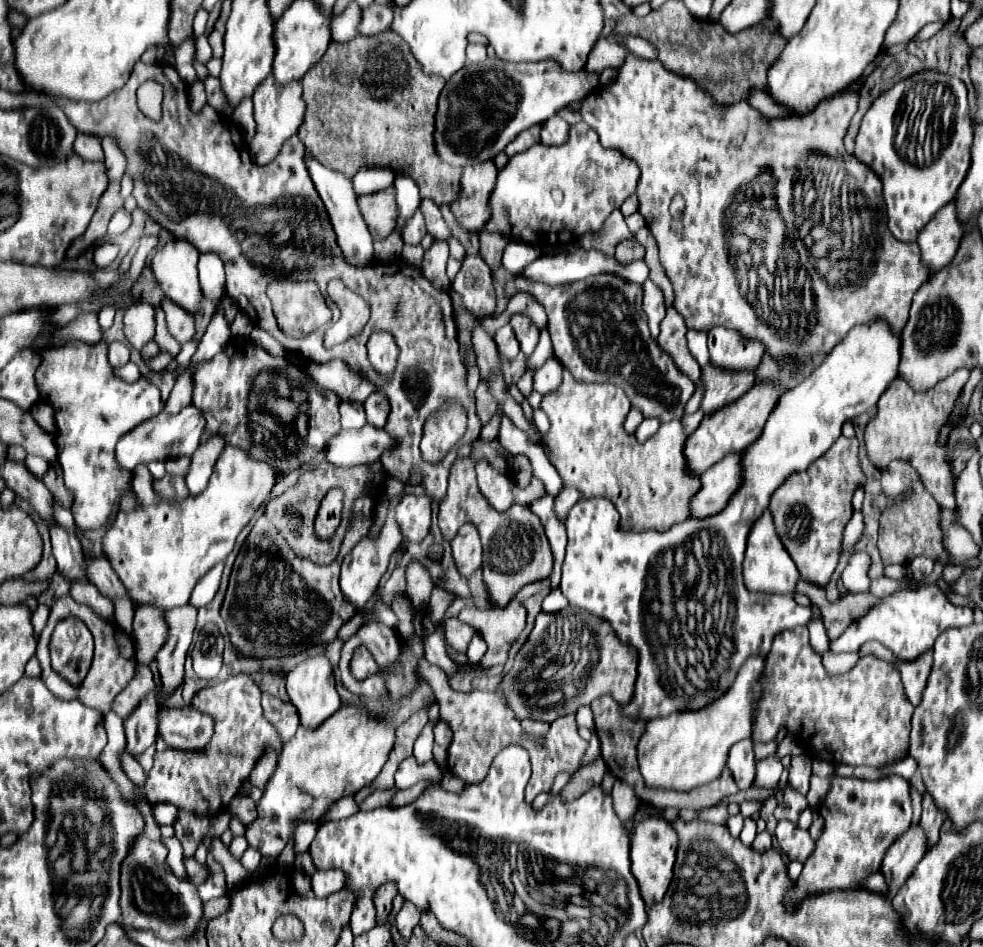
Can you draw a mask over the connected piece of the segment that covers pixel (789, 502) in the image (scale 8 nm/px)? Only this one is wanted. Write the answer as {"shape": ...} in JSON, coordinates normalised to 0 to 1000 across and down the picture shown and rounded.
{"shape":[[[854,461],[841,480],[829,485],[821,497],[803,502],[799,510],[784,523],[782,540],[786,542],[790,563],[809,592],[815,611],[839,620],[847,607],[858,573],[858,559],[868,544],[866,525],[874,514],[880,514],[872,480],[872,464]]]}

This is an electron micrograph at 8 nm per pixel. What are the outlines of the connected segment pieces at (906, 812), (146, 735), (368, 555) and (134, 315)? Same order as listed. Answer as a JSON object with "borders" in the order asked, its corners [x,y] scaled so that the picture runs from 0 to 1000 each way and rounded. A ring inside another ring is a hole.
{"borders":[[[[900,818],[890,825],[849,820],[833,859],[839,865],[835,884],[825,905],[819,909],[807,939],[797,947],[799,962],[809,962],[821,947],[843,941],[876,939],[878,930],[896,918],[904,892],[927,871],[925,825],[915,818]]],[[[154,730],[152,734],[143,738],[141,747],[125,761],[127,778],[129,778],[129,793],[133,797],[141,797],[158,785],[160,768],[162,768],[160,753],[162,753],[162,744],[160,744],[158,732]]],[[[394,504],[392,521],[394,521],[394,527],[396,527],[396,537],[394,537],[394,548],[388,556],[388,563],[384,567],[369,567],[347,595],[347,622],[353,628],[353,633],[357,633],[357,637],[361,637],[365,643],[369,643],[371,637],[377,633],[377,628],[384,624],[386,614],[396,599],[398,586],[410,573],[410,565],[408,565],[408,559],[404,554],[404,548],[402,548],[402,533],[412,523],[412,510],[404,504]]],[[[141,320],[141,324],[133,324],[133,328],[127,328],[125,335],[125,352],[127,358],[143,371],[150,360],[158,356],[158,328],[150,320]]]]}

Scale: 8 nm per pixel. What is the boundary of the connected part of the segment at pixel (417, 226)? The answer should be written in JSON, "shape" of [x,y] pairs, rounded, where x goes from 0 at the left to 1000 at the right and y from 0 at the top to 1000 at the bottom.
{"shape":[[[424,221],[424,223],[422,223],[422,227],[418,227],[418,231],[410,238],[410,246],[408,246],[410,257],[416,257],[416,259],[426,259],[432,246],[434,246],[434,242],[432,242],[430,227],[428,227],[428,223]]]}

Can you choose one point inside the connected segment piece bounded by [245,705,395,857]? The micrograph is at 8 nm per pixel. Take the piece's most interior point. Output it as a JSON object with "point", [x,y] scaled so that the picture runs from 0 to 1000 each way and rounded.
{"point":[352,795]}

